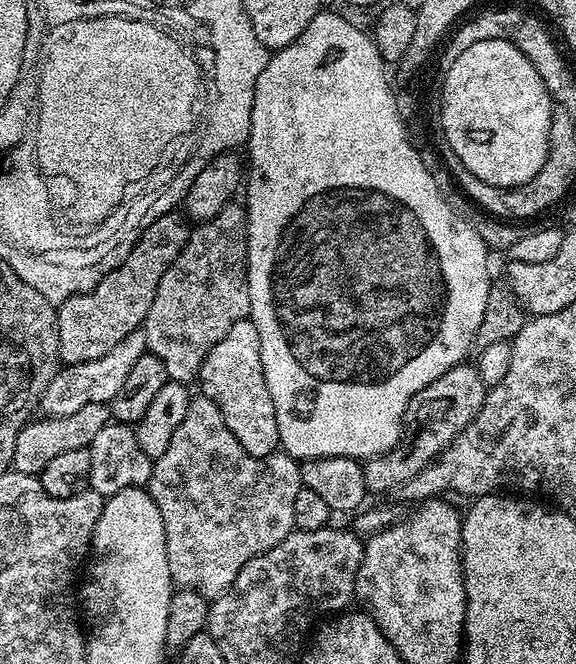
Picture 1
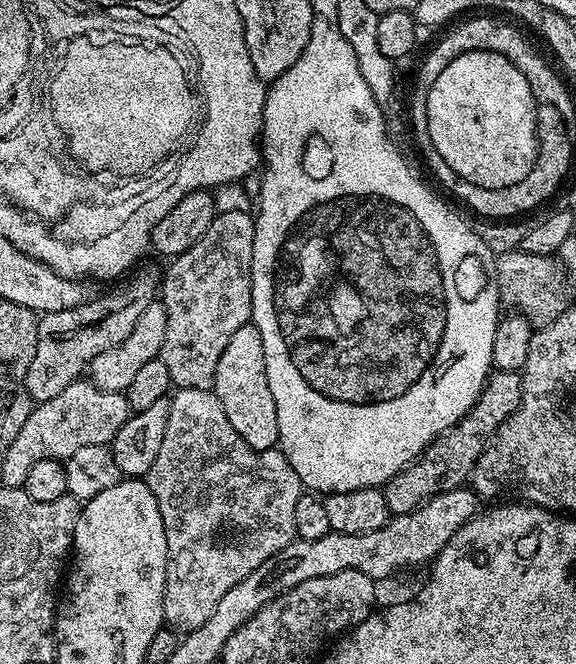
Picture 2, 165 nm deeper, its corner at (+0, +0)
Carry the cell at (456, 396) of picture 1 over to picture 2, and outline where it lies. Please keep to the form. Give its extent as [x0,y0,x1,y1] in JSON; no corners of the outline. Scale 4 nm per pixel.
[382,371,521,516]

